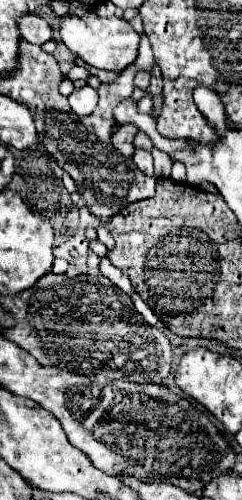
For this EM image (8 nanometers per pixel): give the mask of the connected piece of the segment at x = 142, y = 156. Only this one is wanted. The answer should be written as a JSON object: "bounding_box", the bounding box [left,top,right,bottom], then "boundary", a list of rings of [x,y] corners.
{"bounding_box":[133,150,153,174],"boundary":[[[137,150],[133,156],[133,162],[143,170],[145,174],[153,174],[153,156],[147,150]]]}

